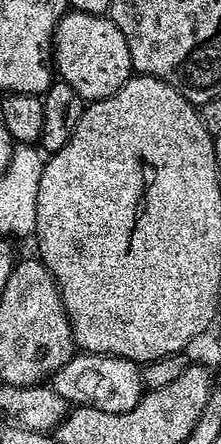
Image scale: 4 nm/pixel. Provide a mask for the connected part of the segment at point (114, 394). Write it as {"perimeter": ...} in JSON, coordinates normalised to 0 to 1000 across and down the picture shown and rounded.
{"perimeter":[[[335,795],[285,829],[231,845],[231,867],[299,910],[425,914],[448,919],[448,928],[593,928],[593,919],[629,910],[647,885],[638,824],[516,797]]]}

